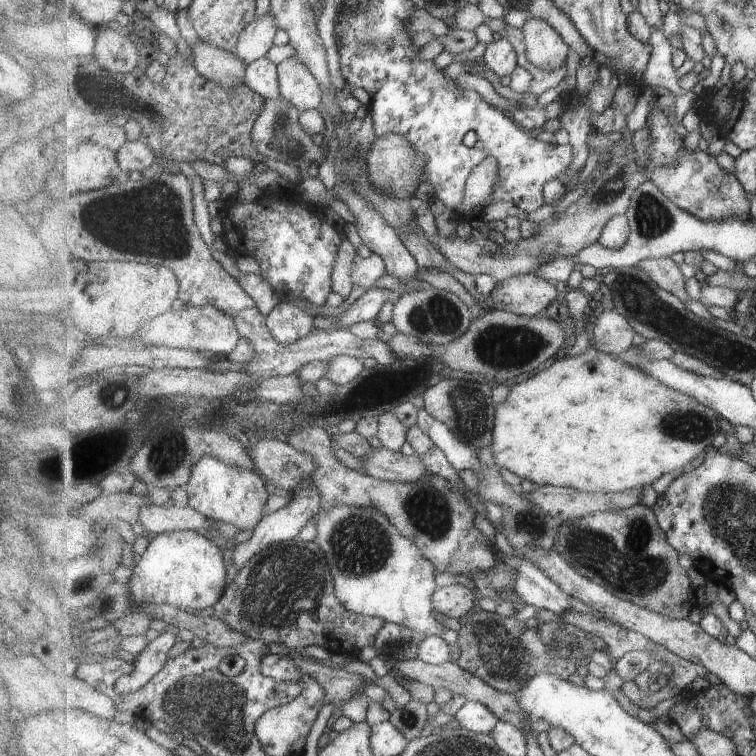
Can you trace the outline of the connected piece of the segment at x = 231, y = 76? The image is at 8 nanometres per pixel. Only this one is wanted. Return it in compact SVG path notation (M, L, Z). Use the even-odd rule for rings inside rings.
M200 39L199 44L194 44L192 50L195 68L207 80L211 80L215 84L221 84L221 86L227 86L231 90L245 84L245 80L247 80L246 68L248 66L240 56L235 55L234 51L223 50L223 48L213 46L211 42L205 42L203 39Z

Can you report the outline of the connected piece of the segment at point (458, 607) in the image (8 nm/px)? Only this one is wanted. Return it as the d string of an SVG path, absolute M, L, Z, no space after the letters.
M459 583L439 587L434 594L434 609L460 621L477 608L473 590Z

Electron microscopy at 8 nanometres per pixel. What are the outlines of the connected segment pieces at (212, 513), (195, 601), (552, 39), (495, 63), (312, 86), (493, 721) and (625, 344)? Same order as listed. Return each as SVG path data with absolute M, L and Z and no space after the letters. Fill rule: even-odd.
M203 456L199 464L193 468L189 484L185 487L188 505L197 512L208 516L213 521L233 524L239 530L254 531L257 525L267 516L265 504L269 498L265 479L262 475L233 464L227 464L213 456Z
M167 531L158 533L155 540L151 540L140 561L132 569L129 578L129 594L137 604L170 604L177 608L201 611L213 608L223 596L227 584L227 564L223 562L223 551L209 538L205 538L199 531Z
M529 18L521 30L531 64L545 72L557 72L565 67L570 46L550 22Z
M507 38L487 44L483 58L488 69L501 78L503 76L511 77L511 74L520 65L516 48Z
M288 58L278 65L281 96L303 110L319 109L323 90L319 80L298 58Z
M467 701L467 704L454 715L455 722L461 727L479 734L491 735L500 719L497 714L484 704Z
M614 308L604 310L601 318L595 322L593 344L599 352L615 357L633 346L635 334L637 332L633 330L633 326L623 314L619 314Z

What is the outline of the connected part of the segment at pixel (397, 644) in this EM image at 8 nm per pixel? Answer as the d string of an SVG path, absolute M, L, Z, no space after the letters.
M386 623L377 633L374 650L387 664L398 660L419 659L419 642L425 635L397 623Z

